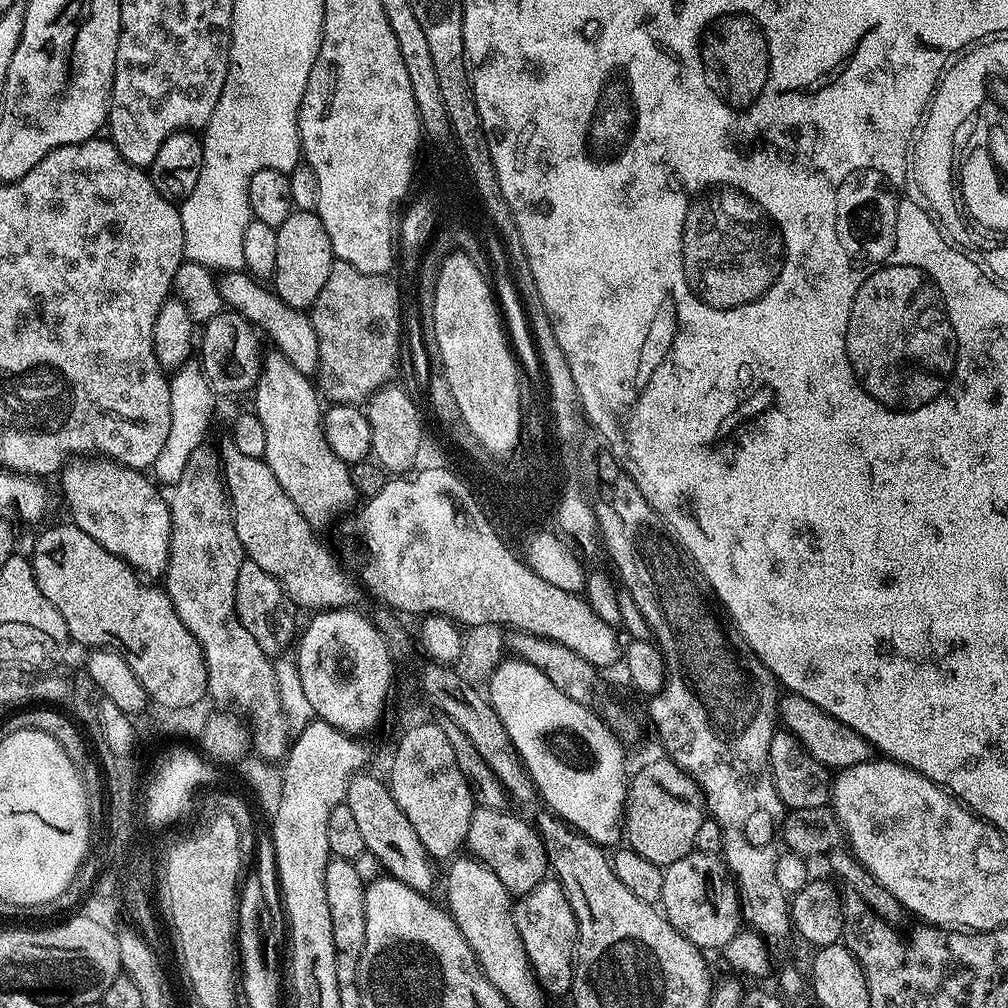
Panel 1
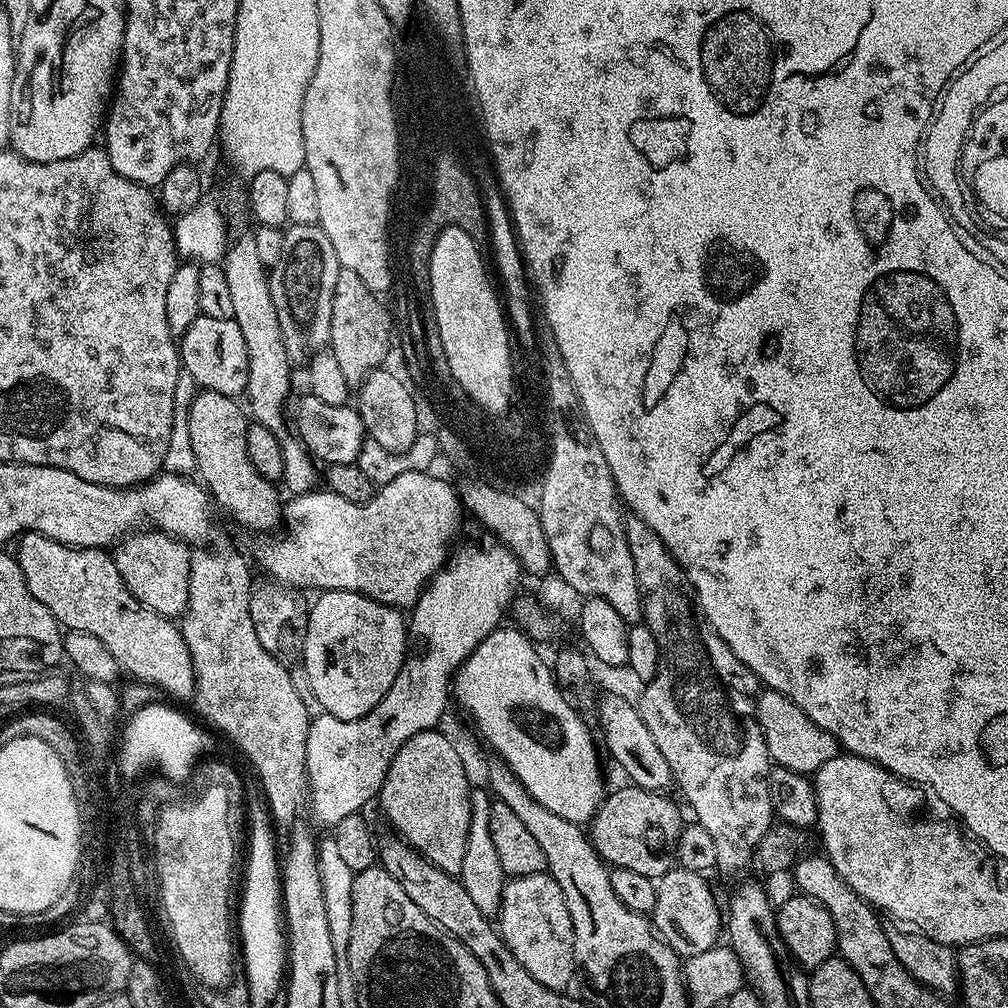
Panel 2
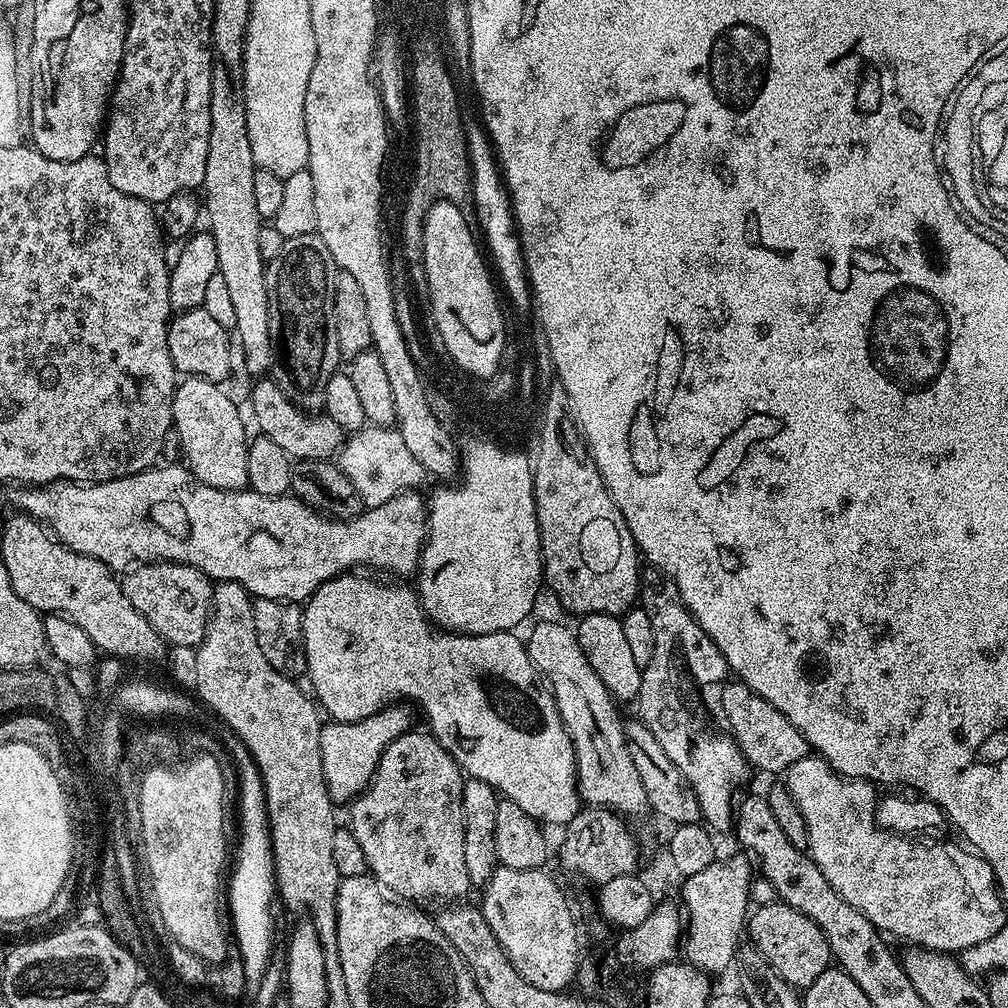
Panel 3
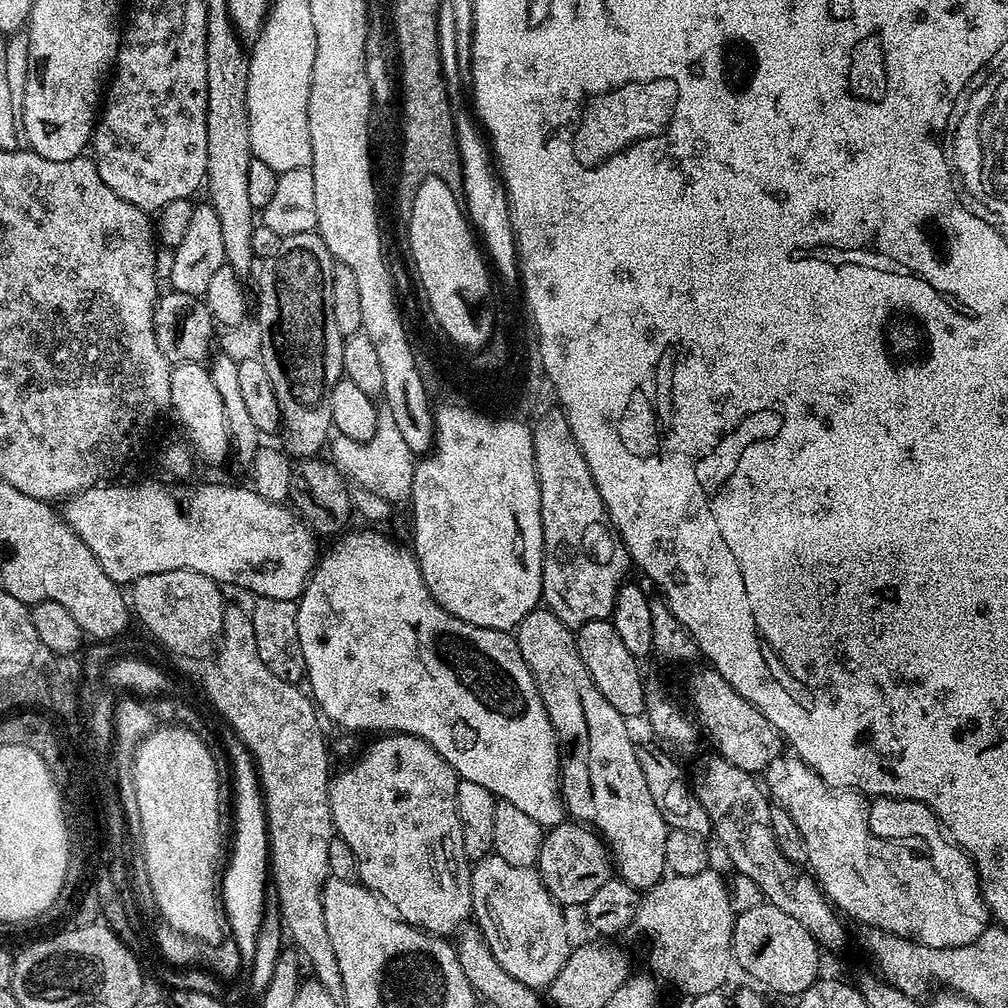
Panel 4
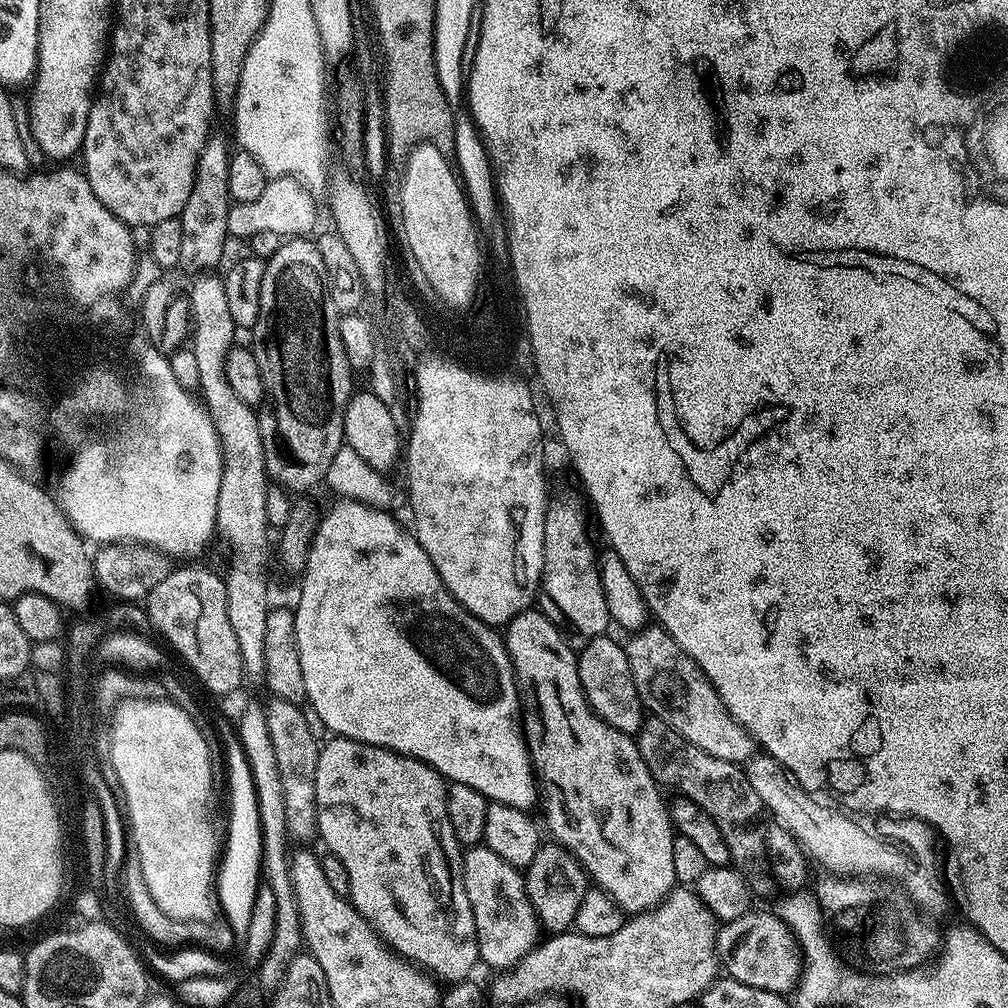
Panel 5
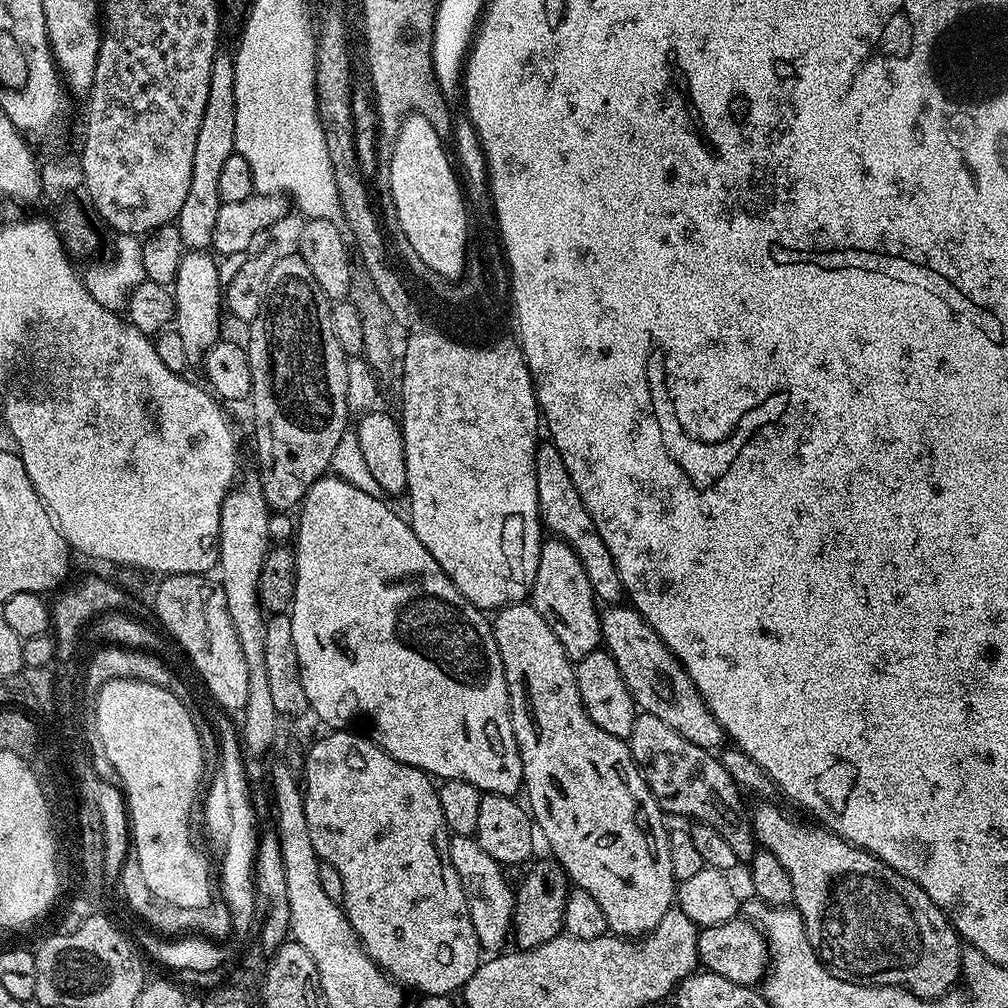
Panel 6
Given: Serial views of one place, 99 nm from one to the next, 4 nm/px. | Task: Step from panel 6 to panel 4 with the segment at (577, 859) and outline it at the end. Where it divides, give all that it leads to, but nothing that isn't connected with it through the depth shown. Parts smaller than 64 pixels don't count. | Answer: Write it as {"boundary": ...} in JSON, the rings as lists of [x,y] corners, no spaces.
{"boundary":[[[537,606],[533,612],[526,614],[526,618],[522,618],[520,625],[515,628],[514,635],[562,749],[560,795],[564,798],[567,815],[573,821],[595,830],[607,844],[619,879],[637,890],[653,888],[666,872],[664,859],[670,829],[658,806],[654,806],[654,798],[642,775],[642,766],[638,766],[637,745],[632,744],[632,736],[628,733],[629,721],[618,714],[618,710],[614,710],[606,698],[602,698],[598,686],[594,686],[594,678],[590,678],[590,670],[586,670],[586,662],[582,662],[582,654],[578,654],[573,629],[562,623],[549,608]]]}

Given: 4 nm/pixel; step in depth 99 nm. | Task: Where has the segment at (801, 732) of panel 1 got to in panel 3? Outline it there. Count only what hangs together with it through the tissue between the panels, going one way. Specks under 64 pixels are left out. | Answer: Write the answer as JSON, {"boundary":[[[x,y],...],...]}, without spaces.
{"boundary":[[[728,682],[719,689],[720,708],[724,711],[724,716],[728,719],[726,725],[736,745],[742,750],[742,754],[747,758],[749,765],[760,772],[780,772],[787,773],[794,762],[798,762],[806,755],[809,755],[808,739],[806,739],[766,698],[762,698],[757,692],[750,691],[745,684],[739,682]]]}

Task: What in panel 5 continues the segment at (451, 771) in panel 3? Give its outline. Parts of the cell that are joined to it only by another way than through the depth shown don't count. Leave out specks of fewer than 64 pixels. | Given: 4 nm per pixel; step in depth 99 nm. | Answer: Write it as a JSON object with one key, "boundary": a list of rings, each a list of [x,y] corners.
{"boundary":[[[336,736],[320,749],[314,790],[316,831],[328,847],[325,849],[342,858],[350,877],[347,897],[361,916],[371,922],[400,955],[441,981],[457,982],[471,977],[472,967],[480,960],[480,947],[464,885],[462,846],[454,826],[450,826],[450,814],[446,810],[448,784],[444,777],[413,756]]]}

